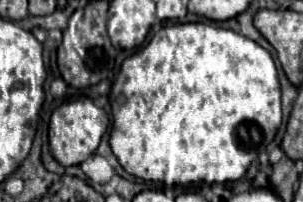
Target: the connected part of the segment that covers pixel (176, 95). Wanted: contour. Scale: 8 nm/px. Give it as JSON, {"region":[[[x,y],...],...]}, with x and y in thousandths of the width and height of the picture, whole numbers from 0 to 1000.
{"region":[[[670,109],[545,129],[479,238],[413,287],[366,426],[360,515],[373,574],[360,723],[393,812],[452,881],[545,911],[789,891],[927,624],[927,436],[894,267],[769,149]]]}

